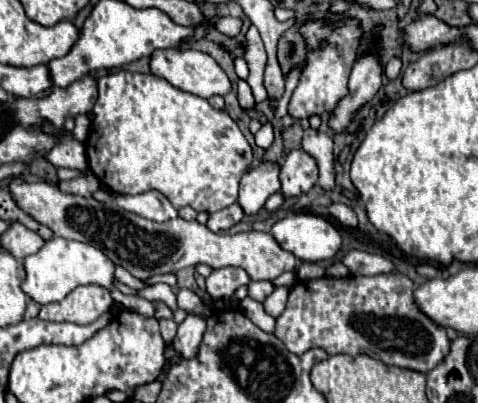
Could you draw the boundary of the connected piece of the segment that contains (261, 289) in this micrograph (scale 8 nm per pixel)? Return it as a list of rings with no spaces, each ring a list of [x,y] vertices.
[[[250,281],[248,283],[248,295],[256,301],[264,301],[264,297],[268,293],[272,293],[272,289],[274,289],[274,285],[270,281]]]

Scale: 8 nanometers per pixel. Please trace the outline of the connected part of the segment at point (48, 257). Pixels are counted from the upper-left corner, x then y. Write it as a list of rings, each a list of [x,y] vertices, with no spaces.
[[[52,237],[50,241],[44,243],[44,247],[34,253],[28,255],[24,259],[24,269],[26,269],[26,279],[22,283],[22,291],[34,299],[40,305],[46,303],[54,303],[54,301],[62,301],[72,289],[76,289],[78,285],[102,285],[106,289],[112,291],[112,297],[116,303],[122,303],[128,311],[136,311],[140,315],[144,315],[146,319],[154,317],[154,305],[142,297],[126,297],[122,295],[118,289],[112,287],[114,281],[114,263],[96,247],[88,245],[88,243],[80,243],[80,241],[68,241],[64,237]]]

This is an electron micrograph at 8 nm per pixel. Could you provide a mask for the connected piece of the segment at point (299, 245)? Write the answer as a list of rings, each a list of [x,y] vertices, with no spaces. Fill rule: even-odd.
[[[294,213],[272,225],[274,239],[300,261],[330,261],[342,247],[338,229],[324,217]]]

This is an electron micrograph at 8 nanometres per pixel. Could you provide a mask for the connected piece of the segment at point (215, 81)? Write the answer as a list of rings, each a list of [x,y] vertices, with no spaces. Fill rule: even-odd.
[[[156,49],[150,57],[150,71],[162,79],[166,79],[168,83],[172,83],[174,87],[210,99],[212,95],[226,95],[230,91],[230,81],[224,73],[224,69],[208,55],[202,51],[194,51],[194,49]]]

